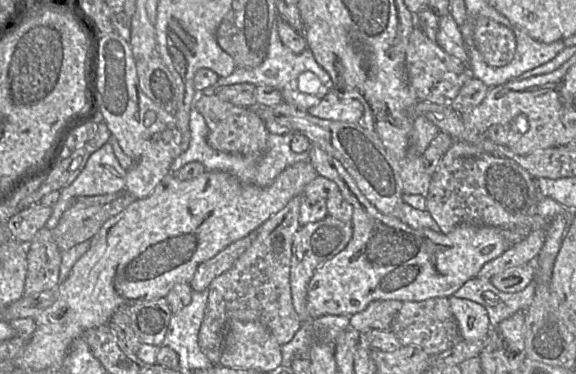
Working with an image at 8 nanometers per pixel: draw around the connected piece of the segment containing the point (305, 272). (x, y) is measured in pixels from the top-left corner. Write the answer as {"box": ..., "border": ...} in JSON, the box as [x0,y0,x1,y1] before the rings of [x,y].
{"box":[290,215,352,322],"border":[[[331,215],[324,219],[301,225],[295,232],[292,243],[290,286],[294,308],[301,322],[314,319],[307,310],[307,288],[315,272],[324,262],[341,252],[352,238],[352,222],[344,222]]]}

